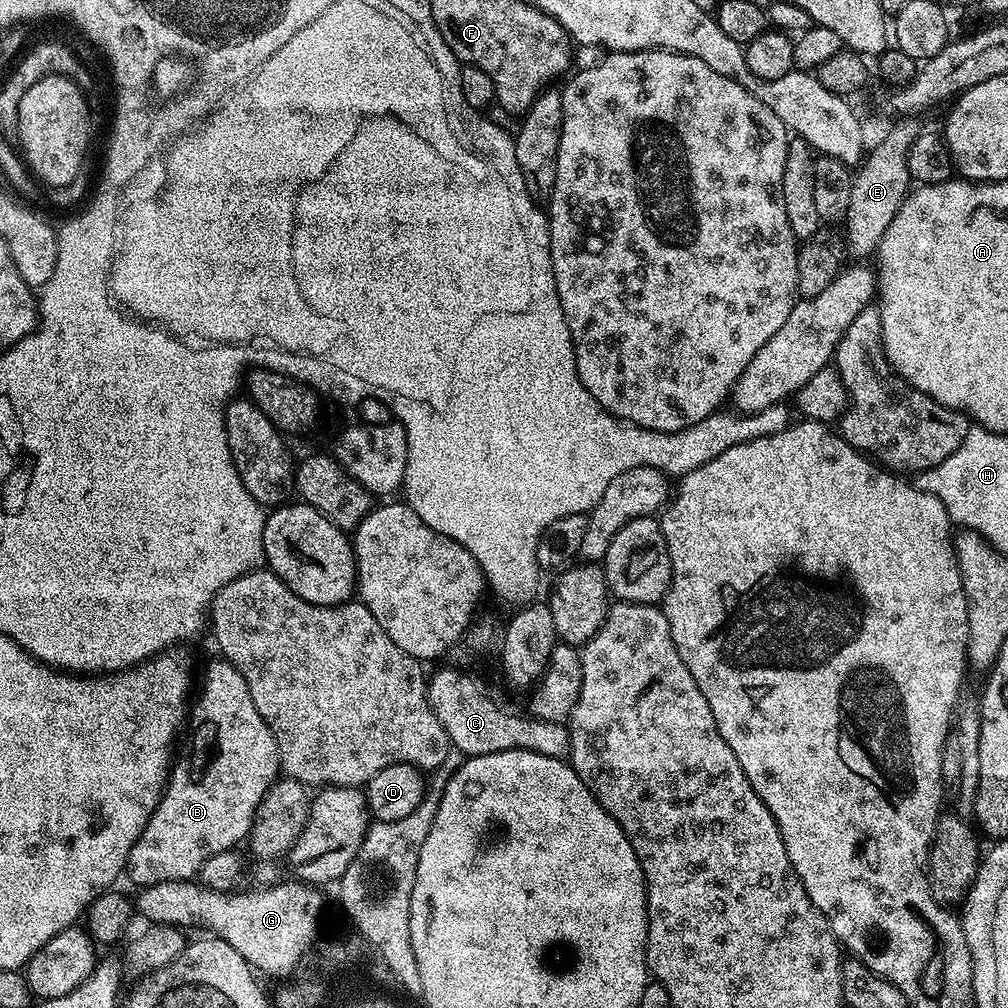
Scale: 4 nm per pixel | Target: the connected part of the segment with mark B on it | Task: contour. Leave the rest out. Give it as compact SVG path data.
M215 659L209 662L204 672L204 681L198 684L200 697L197 700L195 697L190 712L192 737L188 740L188 753L171 765L162 798L150 822L146 822L138 842L134 842L130 850L126 876L136 886L199 877L202 866L206 866L214 854L231 852L239 840L240 843L247 841L258 806L281 775L278 742L270 726L266 726L262 714L258 714L258 706L254 706L254 698L250 698L250 686L246 686L246 678L242 678L240 671L230 661Z

